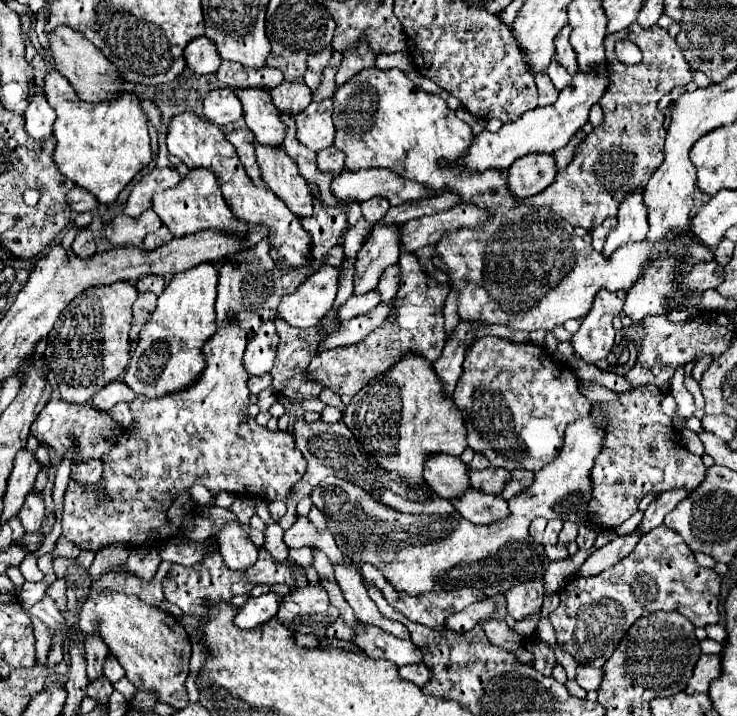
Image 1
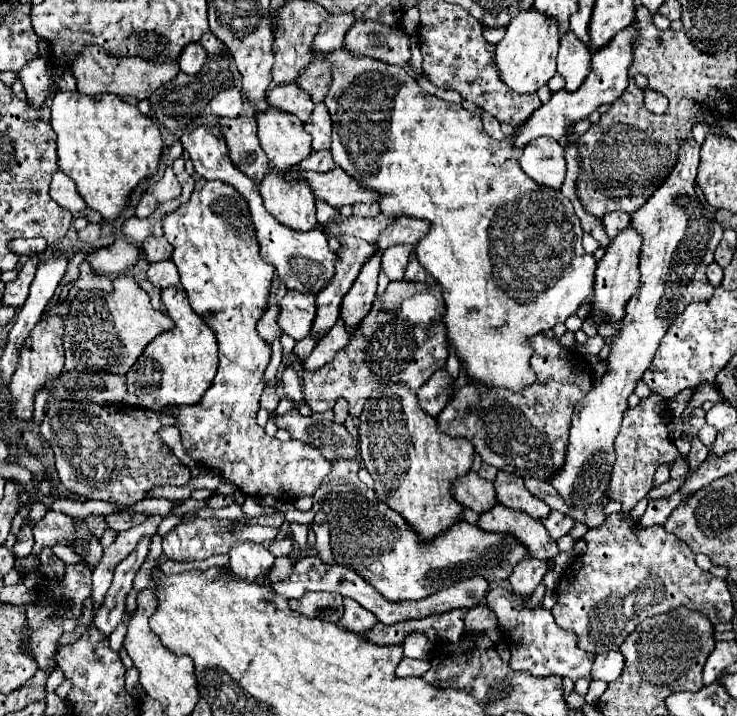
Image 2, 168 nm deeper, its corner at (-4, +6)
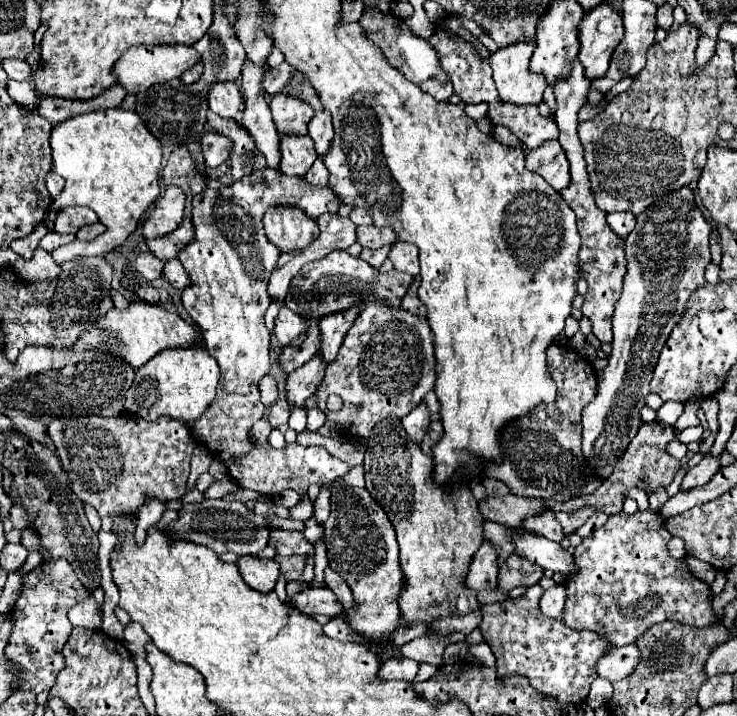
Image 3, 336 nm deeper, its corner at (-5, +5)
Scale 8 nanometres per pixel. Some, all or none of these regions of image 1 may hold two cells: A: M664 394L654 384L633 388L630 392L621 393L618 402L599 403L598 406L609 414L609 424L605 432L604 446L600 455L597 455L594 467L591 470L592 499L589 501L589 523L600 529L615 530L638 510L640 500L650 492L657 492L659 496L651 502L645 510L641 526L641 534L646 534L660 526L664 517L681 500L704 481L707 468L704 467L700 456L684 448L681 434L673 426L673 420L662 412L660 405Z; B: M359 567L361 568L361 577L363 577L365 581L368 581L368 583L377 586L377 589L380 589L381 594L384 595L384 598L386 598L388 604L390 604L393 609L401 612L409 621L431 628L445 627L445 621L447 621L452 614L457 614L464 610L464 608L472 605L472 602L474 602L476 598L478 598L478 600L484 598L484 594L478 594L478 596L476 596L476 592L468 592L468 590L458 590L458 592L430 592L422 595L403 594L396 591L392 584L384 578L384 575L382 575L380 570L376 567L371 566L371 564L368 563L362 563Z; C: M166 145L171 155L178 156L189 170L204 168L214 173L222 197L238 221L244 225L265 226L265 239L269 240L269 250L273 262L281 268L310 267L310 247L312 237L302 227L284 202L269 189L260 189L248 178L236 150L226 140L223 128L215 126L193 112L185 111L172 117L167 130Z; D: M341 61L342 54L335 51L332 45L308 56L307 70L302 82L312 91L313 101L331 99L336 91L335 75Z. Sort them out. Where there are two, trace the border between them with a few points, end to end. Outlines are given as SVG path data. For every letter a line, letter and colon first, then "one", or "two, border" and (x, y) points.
A: two, border (689, 492), (685, 488), (673, 488), (659, 493)
B: one
C: one
D: two, border (335, 52), (321, 71), (319, 83), (312, 91)

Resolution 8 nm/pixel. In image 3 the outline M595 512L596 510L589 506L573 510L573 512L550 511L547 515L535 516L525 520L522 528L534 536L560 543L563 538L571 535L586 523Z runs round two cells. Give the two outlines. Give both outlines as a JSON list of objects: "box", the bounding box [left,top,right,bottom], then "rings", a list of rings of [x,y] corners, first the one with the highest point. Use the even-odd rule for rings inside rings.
[{"box":[555,506,596,536],"rings":[[[586,506],[582,509],[573,510],[573,512],[555,511],[555,518],[562,525],[563,533],[568,536],[586,523],[595,512],[596,510],[593,507]]]},{"box":[522,511,566,543],"rings":[[[555,511],[525,520],[522,528],[524,531],[534,534],[534,536],[544,537],[557,543],[560,543],[566,537],[563,533],[562,525],[555,518]]]}]

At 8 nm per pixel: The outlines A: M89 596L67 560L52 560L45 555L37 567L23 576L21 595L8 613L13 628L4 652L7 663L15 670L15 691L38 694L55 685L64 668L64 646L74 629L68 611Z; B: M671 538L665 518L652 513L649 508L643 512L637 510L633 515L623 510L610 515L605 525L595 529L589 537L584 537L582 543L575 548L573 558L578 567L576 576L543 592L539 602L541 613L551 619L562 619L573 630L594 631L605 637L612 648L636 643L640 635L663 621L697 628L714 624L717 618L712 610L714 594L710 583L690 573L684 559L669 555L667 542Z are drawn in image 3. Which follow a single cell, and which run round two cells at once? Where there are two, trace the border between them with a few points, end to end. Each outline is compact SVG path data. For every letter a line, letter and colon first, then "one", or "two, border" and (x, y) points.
A: one
B: two, border (564, 583), (566, 599), (562, 618)

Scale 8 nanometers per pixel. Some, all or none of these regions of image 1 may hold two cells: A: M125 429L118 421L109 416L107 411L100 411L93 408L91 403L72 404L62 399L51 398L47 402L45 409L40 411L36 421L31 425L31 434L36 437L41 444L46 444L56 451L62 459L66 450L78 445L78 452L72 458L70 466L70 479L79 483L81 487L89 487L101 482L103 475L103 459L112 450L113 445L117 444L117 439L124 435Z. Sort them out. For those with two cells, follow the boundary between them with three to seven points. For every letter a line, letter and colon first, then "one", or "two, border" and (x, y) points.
A: one

